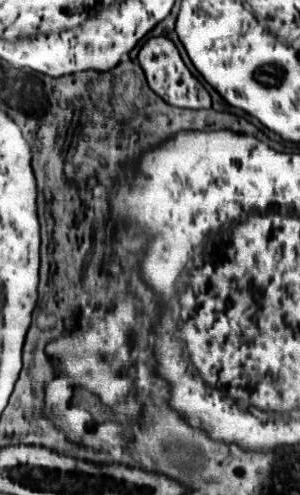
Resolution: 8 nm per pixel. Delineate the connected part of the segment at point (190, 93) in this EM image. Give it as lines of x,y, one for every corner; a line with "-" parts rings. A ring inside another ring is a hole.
163,36
149,38
141,46
137,60
139,60
139,64
141,64
143,72
145,72
149,88
157,96
161,96
167,104
177,106
177,108
193,108
193,110
211,108
211,96
209,96
209,92
203,88
203,84
183,64
183,60
179,56
179,50
175,48
175,44
169,38
163,38

